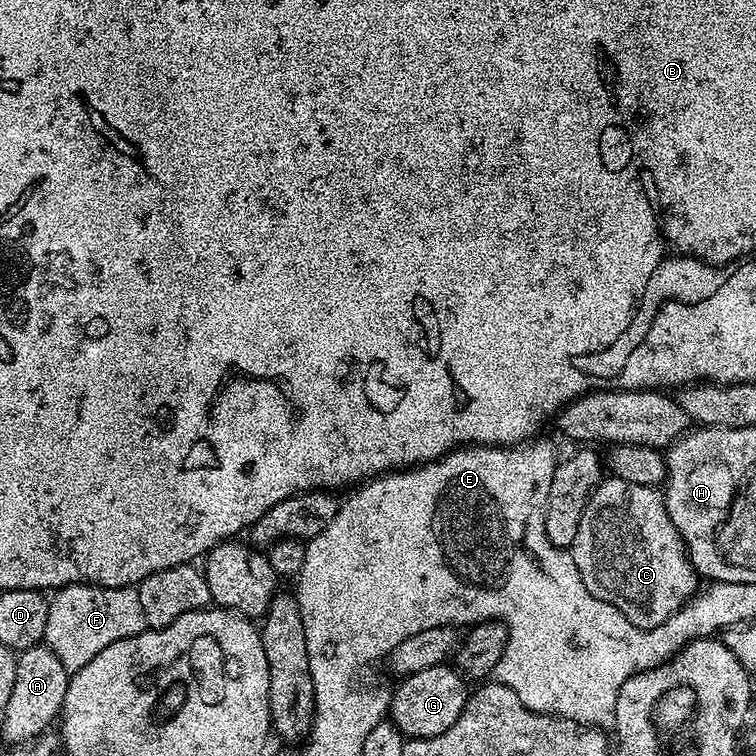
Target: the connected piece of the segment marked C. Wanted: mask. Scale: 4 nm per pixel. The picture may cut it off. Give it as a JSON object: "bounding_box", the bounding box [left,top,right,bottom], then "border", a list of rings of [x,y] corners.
{"bounding_box":[570,478,698,628],"border":[[[615,478],[601,480],[599,486],[592,491],[588,504],[584,507],[584,513],[578,522],[578,534],[574,534],[574,542],[570,551],[574,558],[574,566],[578,566],[578,574],[582,574],[582,582],[586,582],[586,590],[590,590],[590,594],[594,594],[594,598],[602,598],[602,602],[610,602],[610,606],[614,606],[630,623],[639,628],[662,626],[683,604],[687,604],[698,591],[698,585],[696,585],[698,577],[695,570],[692,569],[692,563],[688,560],[687,552],[684,550],[684,540],[678,534],[674,522],[670,522],[670,514],[664,505],[663,495],[656,488],[638,486],[634,482],[626,482]]]}

